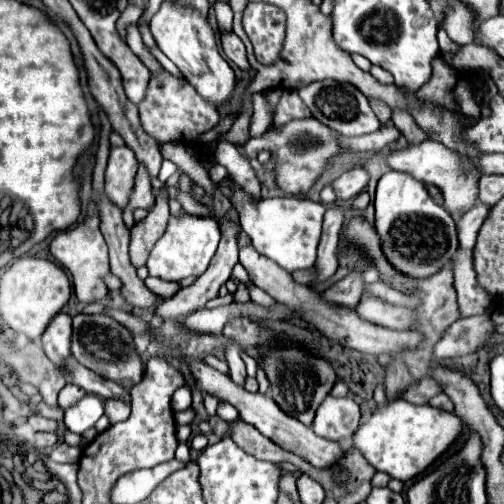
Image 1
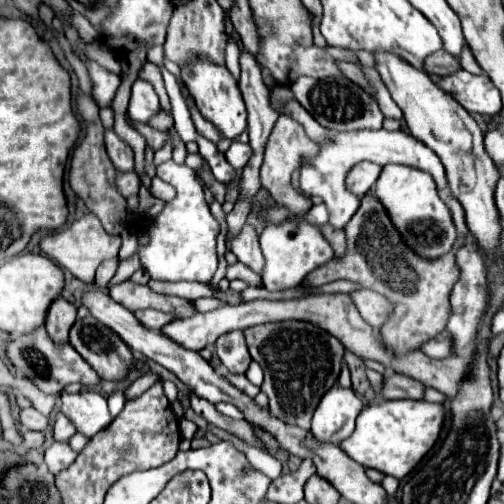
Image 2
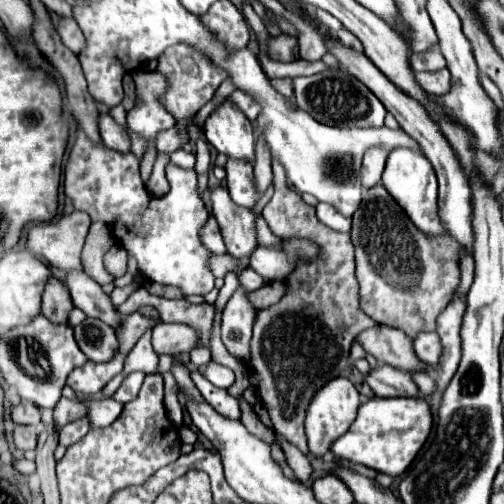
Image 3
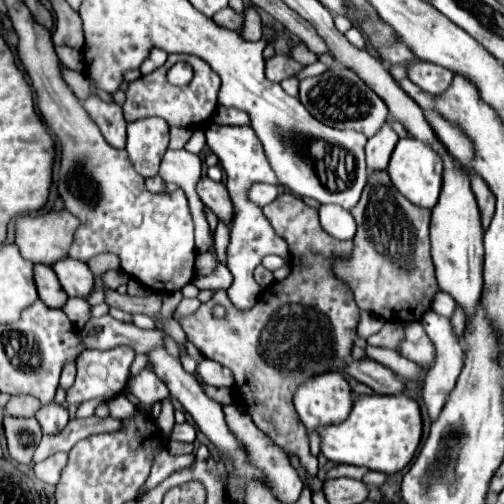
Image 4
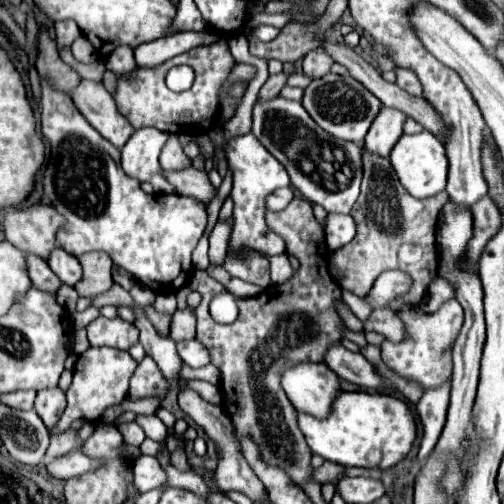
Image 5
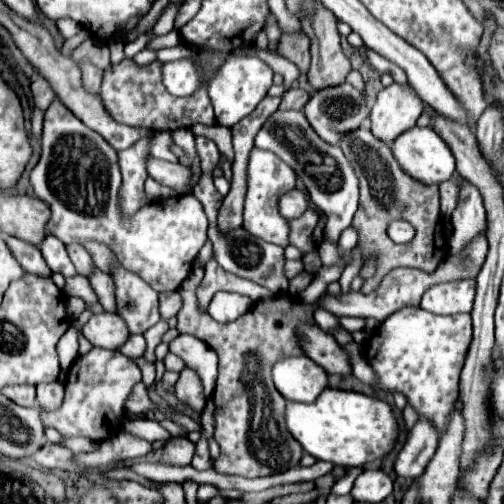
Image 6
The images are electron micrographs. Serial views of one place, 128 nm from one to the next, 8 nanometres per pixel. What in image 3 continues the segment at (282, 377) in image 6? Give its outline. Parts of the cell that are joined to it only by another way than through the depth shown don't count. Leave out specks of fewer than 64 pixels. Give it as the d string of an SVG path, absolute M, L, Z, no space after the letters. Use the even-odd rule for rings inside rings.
M334 378L330 380L310 402L306 412L306 434L308 434L308 448L310 454L316 458L322 458L332 442L340 438L344 432L348 432L352 420L356 420L356 410L360 406L360 396L354 384L348 378Z

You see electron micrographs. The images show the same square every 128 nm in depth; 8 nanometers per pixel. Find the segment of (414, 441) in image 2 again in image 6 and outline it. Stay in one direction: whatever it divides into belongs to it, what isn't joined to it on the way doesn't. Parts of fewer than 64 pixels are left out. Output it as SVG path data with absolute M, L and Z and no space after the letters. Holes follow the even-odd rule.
M326 388L314 404L288 402L286 424L302 448L316 460L326 460L336 466L372 466L386 458L398 442L398 418L394 408L374 396L348 390Z

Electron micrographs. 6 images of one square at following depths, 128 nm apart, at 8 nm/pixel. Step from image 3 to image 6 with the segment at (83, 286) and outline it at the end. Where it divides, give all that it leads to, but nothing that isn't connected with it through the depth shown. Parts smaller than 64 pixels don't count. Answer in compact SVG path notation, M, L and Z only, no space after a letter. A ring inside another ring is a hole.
M52 234L46 236L44 244L40 246L40 252L42 252L42 256L52 272L60 272L64 278L76 276L76 268L68 258L66 246L56 236L52 236Z

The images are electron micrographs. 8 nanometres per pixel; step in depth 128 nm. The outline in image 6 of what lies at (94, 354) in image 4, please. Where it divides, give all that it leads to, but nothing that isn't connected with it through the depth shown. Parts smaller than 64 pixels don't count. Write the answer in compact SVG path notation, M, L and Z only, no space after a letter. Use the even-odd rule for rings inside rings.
M93 347L88 354L78 356L68 372L66 380L66 396L58 410L40 412L44 426L56 428L64 436L86 436L90 440L106 440L116 434L122 426L122 418L126 414L124 402L132 392L134 384L142 380L142 372L138 364L116 350Z

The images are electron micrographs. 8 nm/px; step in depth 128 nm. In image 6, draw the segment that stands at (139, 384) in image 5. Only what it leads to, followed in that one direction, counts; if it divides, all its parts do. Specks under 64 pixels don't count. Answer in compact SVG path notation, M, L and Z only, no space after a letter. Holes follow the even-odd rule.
M160 318L160 322L156 324L156 326L152 326L146 334L144 334L144 338L146 338L146 352L144 352L144 360L146 362L156 362L156 356L154 356L154 348L162 342L162 336L166 334L166 330L168 330L168 320L164 320L164 318Z

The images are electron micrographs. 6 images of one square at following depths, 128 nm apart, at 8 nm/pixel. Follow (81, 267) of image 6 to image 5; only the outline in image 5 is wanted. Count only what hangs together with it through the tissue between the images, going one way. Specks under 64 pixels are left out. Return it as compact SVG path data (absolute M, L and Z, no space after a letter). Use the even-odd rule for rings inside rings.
M88 252L78 256L84 276L76 284L76 292L80 296L98 296L108 292L108 266L112 266L112 260L104 252Z

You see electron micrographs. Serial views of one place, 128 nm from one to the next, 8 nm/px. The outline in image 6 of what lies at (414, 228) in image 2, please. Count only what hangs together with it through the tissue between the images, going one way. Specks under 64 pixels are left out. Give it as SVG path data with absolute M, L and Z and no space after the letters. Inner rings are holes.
M414 126L414 128L406 130L404 134L400 134L392 144L392 154L398 160L400 168L408 176L420 180L420 184L442 184L442 182L450 180L456 172L456 164L454 164L454 156L450 152L450 148L430 126L426 126L426 128Z

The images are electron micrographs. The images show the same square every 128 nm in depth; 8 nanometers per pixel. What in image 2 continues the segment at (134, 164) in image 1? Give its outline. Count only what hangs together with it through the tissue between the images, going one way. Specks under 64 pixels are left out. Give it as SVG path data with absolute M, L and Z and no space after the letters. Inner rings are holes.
M106 130L106 152L118 172L134 170L134 152L128 144L124 144L114 130Z

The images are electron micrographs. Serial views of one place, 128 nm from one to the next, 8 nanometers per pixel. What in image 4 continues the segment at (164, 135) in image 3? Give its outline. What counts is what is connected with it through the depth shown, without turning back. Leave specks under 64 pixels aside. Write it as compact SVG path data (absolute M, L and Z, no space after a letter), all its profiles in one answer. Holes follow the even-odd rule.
M170 128L170 142L168 148L184 148L184 144L190 140L192 128Z

